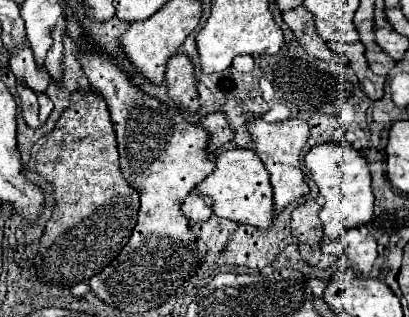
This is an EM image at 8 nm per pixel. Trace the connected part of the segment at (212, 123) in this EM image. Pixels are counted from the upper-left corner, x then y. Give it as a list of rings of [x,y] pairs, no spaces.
[[[216,112],[216,114],[208,114],[202,118],[202,126],[206,130],[210,130],[210,144],[208,144],[208,152],[216,152],[220,150],[226,142],[234,140],[234,132],[228,124],[228,118],[222,116],[222,112]]]

